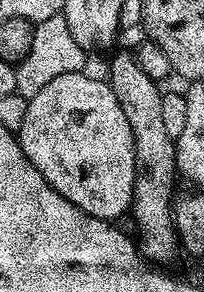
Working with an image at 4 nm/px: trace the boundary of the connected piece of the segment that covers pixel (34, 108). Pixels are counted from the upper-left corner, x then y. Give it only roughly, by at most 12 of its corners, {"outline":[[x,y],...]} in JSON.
{"outline":[[103,77],[28,99],[26,160],[70,204],[119,220],[134,136]]}

